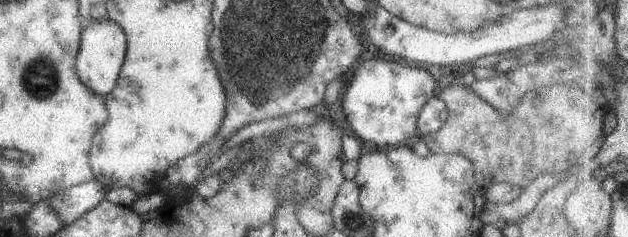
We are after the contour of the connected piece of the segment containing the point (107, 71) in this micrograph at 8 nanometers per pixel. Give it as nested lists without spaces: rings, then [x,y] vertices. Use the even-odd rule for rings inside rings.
[[[90,16],[83,20],[82,29],[80,29],[80,41],[78,43],[78,51],[74,61],[74,71],[78,80],[90,93],[96,93],[103,97],[112,91],[112,87],[116,85],[120,67],[124,62],[126,39],[124,33],[120,31],[120,27],[104,17]]]

